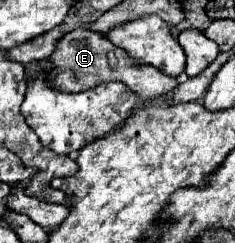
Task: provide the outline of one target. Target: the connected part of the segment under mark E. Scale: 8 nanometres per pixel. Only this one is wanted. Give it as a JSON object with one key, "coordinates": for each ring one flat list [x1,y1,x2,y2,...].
{"coordinates":[[78,28,78,30,72,30,70,34,66,34,58,42,58,48,50,56,50,60,56,64,50,74,52,84,56,88,68,90,68,92,76,92,76,84,82,90,88,90,92,86,96,86,98,82,116,80,116,82,124,82,130,90,134,90,134,94,140,100,138,104,146,104,158,96,172,92,178,86,176,78,168,78,168,74,160,74,160,70,156,70,156,68,136,66,136,62,132,62,132,58,124,56,124,50,114,46,104,34,88,30,88,28]]}

